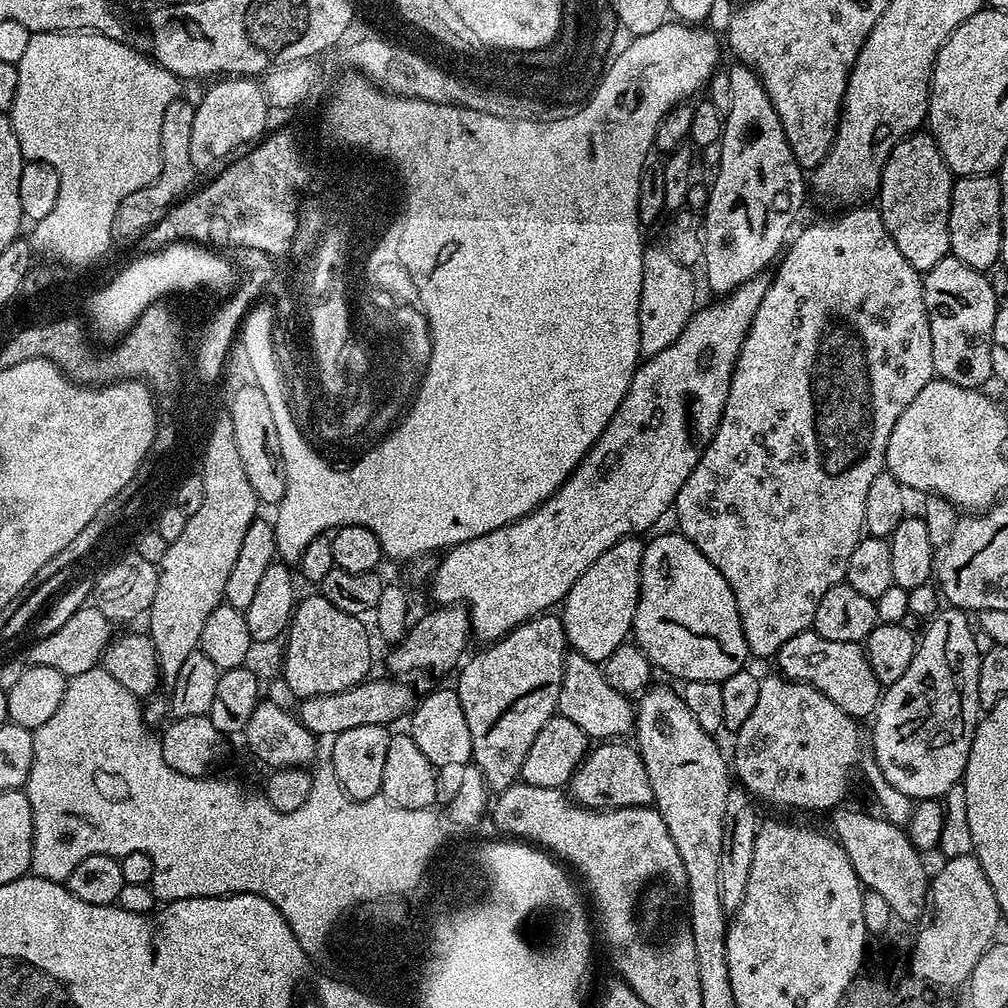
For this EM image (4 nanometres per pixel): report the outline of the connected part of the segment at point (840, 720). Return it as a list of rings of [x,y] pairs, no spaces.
[[[779,674],[764,676],[758,690],[758,706],[742,722],[734,740],[744,744],[743,787],[757,801],[785,804],[788,808],[825,808],[831,810],[843,805],[852,784],[852,771],[856,772],[862,751],[857,717],[847,716],[838,705],[830,702],[814,686]]]

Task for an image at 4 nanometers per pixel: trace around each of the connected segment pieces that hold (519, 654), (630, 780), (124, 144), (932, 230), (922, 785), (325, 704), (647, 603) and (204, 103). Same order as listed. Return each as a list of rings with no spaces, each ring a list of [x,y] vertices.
[[[541,614],[513,628],[499,640],[481,647],[484,649],[473,660],[463,661],[460,677],[454,681],[462,702],[462,714],[466,714],[466,726],[470,726],[471,763],[480,769],[489,789],[503,790],[517,783],[522,762],[526,762],[526,754],[530,754],[530,746],[534,746],[538,730],[546,726],[551,716],[557,715],[568,639],[564,637],[563,619],[552,615],[556,614]]]
[[[600,742],[589,751],[570,781],[575,803],[601,810],[646,808],[653,803],[650,774],[646,772],[640,753],[631,743],[624,743],[628,742]]]
[[[38,32],[32,35],[26,46],[26,54],[22,54],[18,70],[18,94],[14,94],[14,102],[10,109],[10,119],[14,126],[14,134],[18,134],[18,146],[22,150],[25,161],[41,160],[54,170],[58,170],[58,202],[54,202],[54,210],[46,214],[46,218],[35,221],[31,225],[30,247],[37,257],[48,259],[59,257],[62,260],[88,261],[101,258],[104,251],[114,243],[112,223],[116,217],[122,198],[134,194],[134,190],[142,190],[148,184],[153,184],[160,173],[160,155],[162,154],[162,117],[166,106],[174,102],[180,95],[182,81],[170,70],[166,70],[155,60],[144,56],[136,48],[124,44],[123,39],[115,40],[99,36],[97,32]]]
[[[924,130],[905,136],[884,163],[878,189],[880,217],[894,238],[902,258],[921,274],[929,272],[952,250],[950,246],[950,202],[954,177],[938,150],[936,140]]]
[[[951,606],[945,607],[927,621],[924,637],[919,637],[914,662],[898,682],[883,689],[880,704],[876,707],[870,748],[886,781],[909,796],[913,801],[944,798],[964,778],[976,726],[982,719],[978,702],[978,666],[981,652],[975,645],[974,624],[969,613]]]
[[[369,678],[363,684],[355,684],[334,694],[325,696],[306,696],[299,701],[298,719],[306,730],[310,730],[317,738],[331,738],[342,730],[354,730],[354,726],[374,726],[382,724],[392,726],[395,720],[409,715],[418,703],[418,696],[412,693],[412,688],[400,678],[375,680]]]
[[[679,531],[656,536],[644,545],[642,570],[640,571],[640,597],[634,614],[631,635],[634,643],[644,651],[646,658],[657,669],[677,676],[680,682],[690,680],[722,681],[730,674],[741,671],[750,660],[746,634],[742,630],[742,618],[738,614],[738,602],[722,574]]]
[[[220,78],[204,92],[196,104],[194,131],[190,134],[190,162],[194,162],[197,173],[216,170],[216,159],[234,148],[240,141],[248,140],[260,126],[269,127],[270,107],[264,89],[252,78]]]

